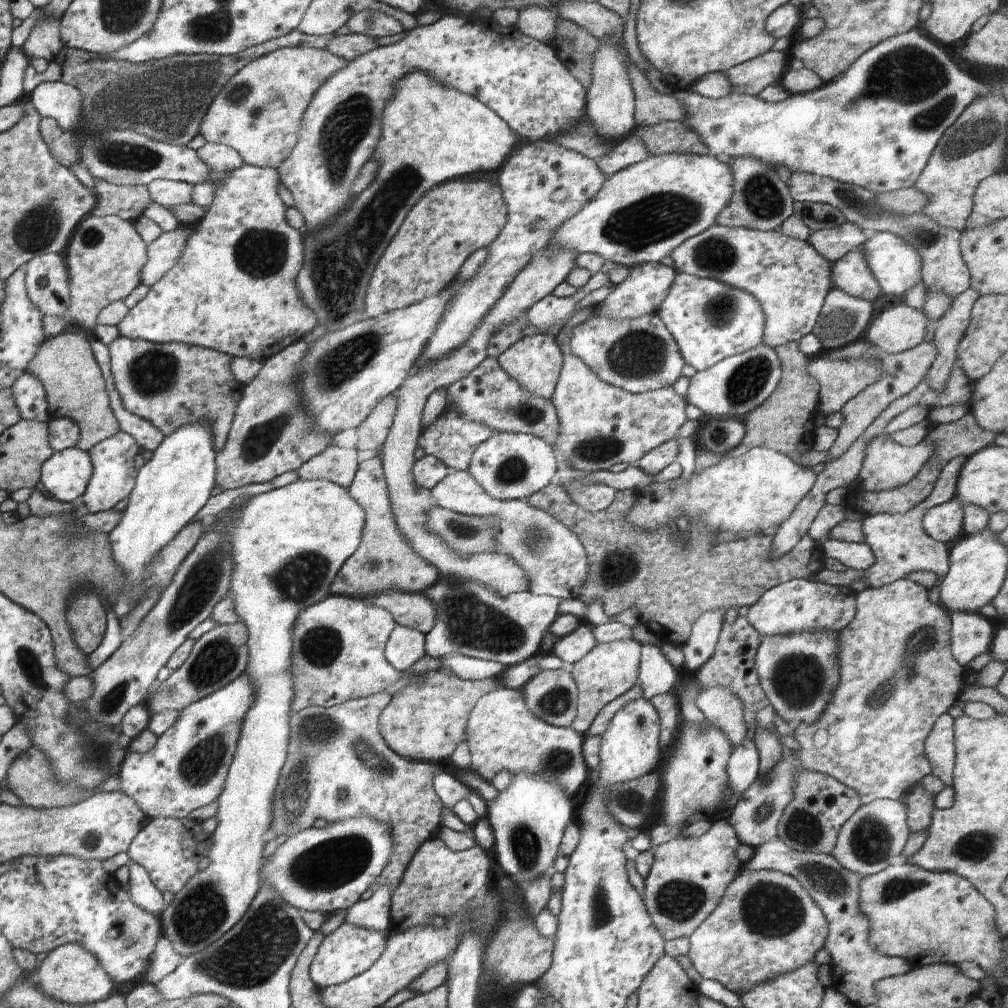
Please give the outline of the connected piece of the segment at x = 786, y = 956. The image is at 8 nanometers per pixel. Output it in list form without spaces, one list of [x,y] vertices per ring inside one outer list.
[[[742,868],[726,887],[716,910],[689,936],[687,955],[703,979],[718,981],[724,988],[740,996],[810,963],[824,946],[828,931],[824,913],[793,876],[772,869]]]

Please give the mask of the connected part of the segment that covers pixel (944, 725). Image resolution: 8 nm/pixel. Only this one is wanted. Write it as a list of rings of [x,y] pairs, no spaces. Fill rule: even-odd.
[[[950,713],[940,715],[932,732],[925,740],[925,753],[936,775],[945,786],[953,786],[953,768],[955,767],[955,736]]]

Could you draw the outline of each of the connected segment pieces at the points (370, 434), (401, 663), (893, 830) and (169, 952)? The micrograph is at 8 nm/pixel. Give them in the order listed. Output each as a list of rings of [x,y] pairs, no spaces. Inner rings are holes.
[[[395,394],[385,396],[378,402],[370,416],[356,428],[358,442],[355,449],[357,451],[380,450],[387,439],[396,409],[397,397]]]
[[[396,625],[385,644],[384,654],[396,670],[406,672],[425,654],[425,634],[416,629]]]
[[[876,799],[860,808],[842,825],[831,855],[849,871],[867,877],[895,863],[906,846],[911,832],[907,823],[908,809],[900,800]]]
[[[165,936],[155,944],[155,955],[152,956],[152,964],[147,968],[144,982],[153,985],[159,983],[166,975],[174,972],[181,961],[181,954],[174,950],[171,940]]]

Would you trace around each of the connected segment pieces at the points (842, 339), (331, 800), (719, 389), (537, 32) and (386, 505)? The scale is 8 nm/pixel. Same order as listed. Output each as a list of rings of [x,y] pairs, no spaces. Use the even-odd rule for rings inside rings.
[[[832,288],[828,291],[820,311],[818,322],[812,329],[812,333],[821,340],[823,353],[858,341],[860,336],[862,336],[862,332],[866,330],[866,326],[870,324],[872,310],[874,308],[867,300],[850,296],[837,288]]]
[[[382,691],[379,695],[370,695],[361,699],[347,700],[342,704],[328,707],[309,706],[291,714],[290,746],[284,768],[280,770],[280,780],[274,792],[272,808],[278,814],[272,816],[270,832],[274,836],[294,836],[297,832],[309,829],[314,820],[324,818],[326,822],[337,823],[353,817],[375,817],[377,821],[390,824],[389,831],[393,840],[391,858],[386,868],[370,890],[376,890],[380,885],[387,883],[393,891],[402,880],[408,863],[423,842],[438,838],[442,828],[442,801],[438,798],[433,787],[434,777],[442,772],[436,763],[406,759],[394,752],[382,738],[379,729],[379,716],[390,702],[391,696]],[[304,766],[308,772],[306,780],[306,806],[302,814],[302,784],[304,784]]]
[[[764,342],[746,352],[726,357],[710,368],[697,371],[687,392],[687,404],[693,404],[704,414],[730,416],[743,419],[749,412],[758,408],[776,390],[781,379],[781,362],[775,349]]]
[[[528,7],[519,12],[517,29],[534,40],[551,44],[557,20],[554,12],[540,7]]]
[[[379,455],[358,465],[348,489],[349,495],[365,510],[365,525],[360,546],[340,567],[330,584],[330,594],[364,600],[388,591],[422,593],[435,585],[440,580],[439,572],[412,550],[397,527]]]

